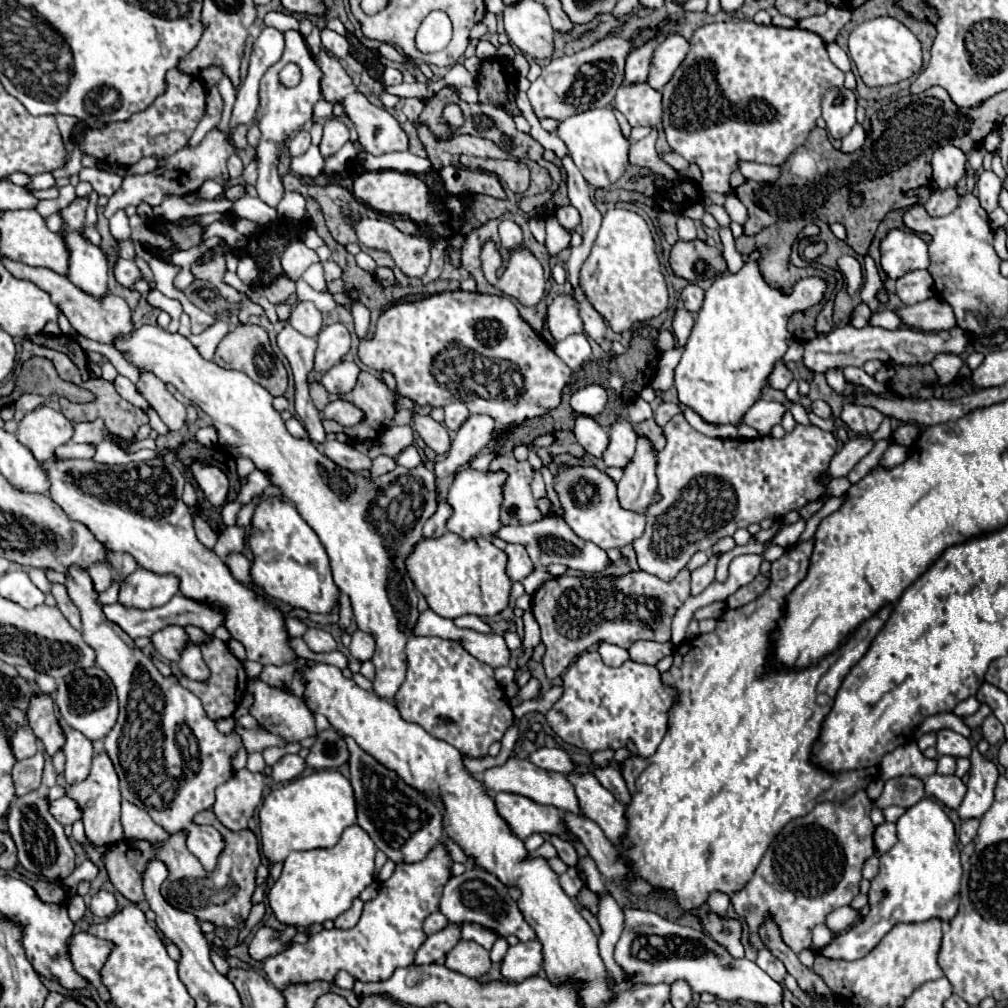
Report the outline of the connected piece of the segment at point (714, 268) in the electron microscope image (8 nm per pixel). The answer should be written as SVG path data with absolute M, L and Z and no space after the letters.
M699 238L691 240L691 242L677 240L671 248L669 266L677 276L681 276L689 282L707 280L707 278L713 278L727 270L721 250L707 246Z

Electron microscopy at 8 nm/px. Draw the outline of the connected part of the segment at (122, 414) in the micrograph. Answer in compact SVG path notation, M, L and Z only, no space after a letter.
M103 378L91 380L91 392L95 394L95 400L89 404L75 404L67 398L59 398L61 412L67 416L67 420L71 420L71 424L101 418L109 434L121 440L131 440L137 430L149 422L147 414L123 400L111 382Z

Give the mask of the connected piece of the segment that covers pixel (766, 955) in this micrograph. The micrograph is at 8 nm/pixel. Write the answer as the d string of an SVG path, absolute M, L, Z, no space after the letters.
M761 948L759 952L757 952L757 960L755 960L771 978L775 978L775 980L779 980L779 982L783 982L783 978L785 978L785 974L787 974L787 970L785 970L785 966L783 966L783 962L781 960L777 960L767 948Z

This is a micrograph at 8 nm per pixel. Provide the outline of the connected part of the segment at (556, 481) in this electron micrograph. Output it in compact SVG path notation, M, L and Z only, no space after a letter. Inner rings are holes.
M561 464L557 468L557 474L553 478L553 488L559 496L559 502L563 506L563 520L567 522L567 526L583 540L597 544L603 550L611 550L611 548L623 548L627 544L633 544L635 538L643 536L643 528L647 524L647 512L631 512L625 510L619 504L619 496L617 496L617 482L613 478L609 478L605 472L601 472L595 466L567 466ZM579 480L587 480L591 484L597 486L595 492L595 500L591 506L577 506L573 502L573 494L571 488L579 482Z

